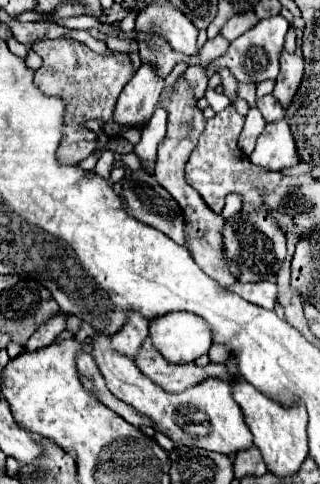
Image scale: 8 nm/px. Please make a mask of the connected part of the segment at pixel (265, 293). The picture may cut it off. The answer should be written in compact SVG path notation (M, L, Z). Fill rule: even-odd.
M237 282L227 290L239 294L241 298L245 298L257 306L263 306L267 310L273 310L277 304L277 284L273 284L273 282L251 282L251 284Z

